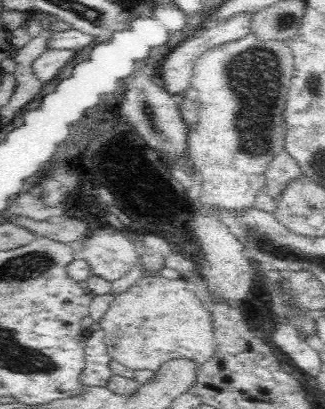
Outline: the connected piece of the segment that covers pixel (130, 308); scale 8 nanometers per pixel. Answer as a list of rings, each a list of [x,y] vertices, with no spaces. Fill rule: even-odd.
[[[151,277],[139,279],[133,287],[125,293],[117,295],[99,322],[99,327],[105,330],[105,343],[111,359],[115,359],[132,370],[153,371],[161,361],[171,359],[173,356],[186,356],[201,363],[207,359],[207,351],[212,344],[212,327],[209,325],[211,312],[201,309],[193,301],[195,295],[183,291],[183,285],[187,285],[184,279],[167,280],[163,277]]]

